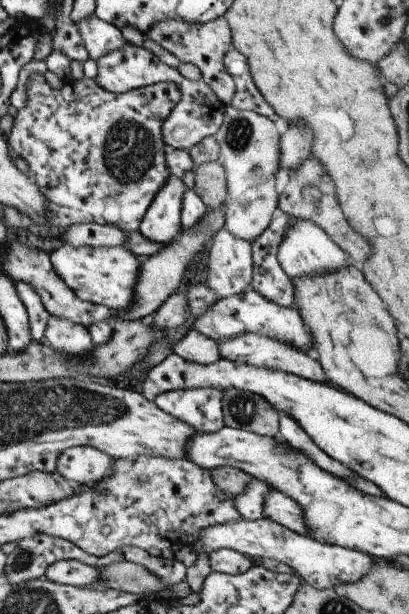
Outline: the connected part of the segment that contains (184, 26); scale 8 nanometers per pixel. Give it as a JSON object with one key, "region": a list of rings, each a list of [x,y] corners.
{"region":[[[224,16],[209,22],[198,23],[182,19],[164,20],[148,27],[144,35],[173,53],[182,63],[196,65],[201,70],[202,79],[212,86],[213,92],[216,92],[219,100],[224,102],[226,107],[230,105],[237,87],[234,78],[229,75],[223,62],[226,52],[233,45],[231,29]]]}

